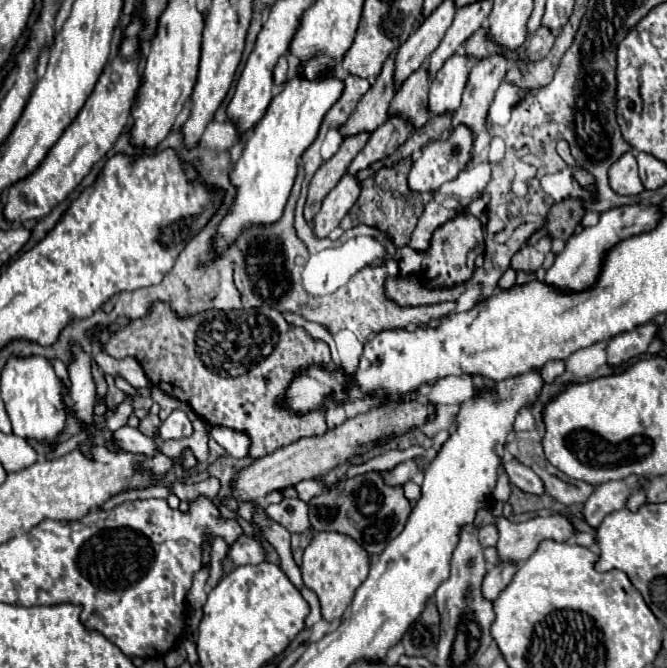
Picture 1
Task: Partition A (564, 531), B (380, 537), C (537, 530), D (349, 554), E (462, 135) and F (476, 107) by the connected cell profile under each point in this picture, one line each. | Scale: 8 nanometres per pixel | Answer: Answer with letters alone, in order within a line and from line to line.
A C
B
D
E
F

